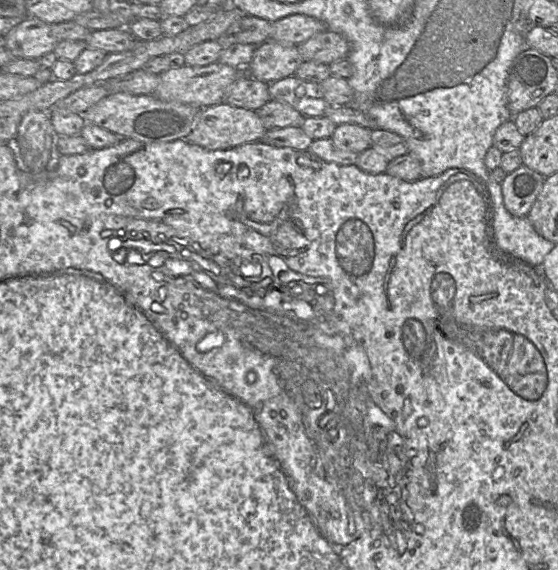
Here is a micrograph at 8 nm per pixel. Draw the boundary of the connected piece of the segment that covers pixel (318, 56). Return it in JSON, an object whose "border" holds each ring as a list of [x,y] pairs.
{"border":[[[326,30],[297,45],[297,49],[304,62],[331,64],[347,58],[350,46],[341,34]]]}

